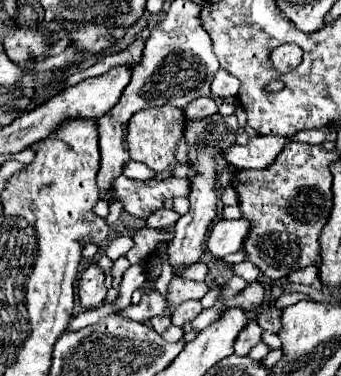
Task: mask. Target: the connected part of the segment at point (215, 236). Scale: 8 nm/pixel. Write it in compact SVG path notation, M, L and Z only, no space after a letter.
M231 219L231 221L217 221L205 241L207 251L213 257L225 257L229 253L235 253L241 249L241 243L245 241L245 235L249 235L249 221L247 219Z

